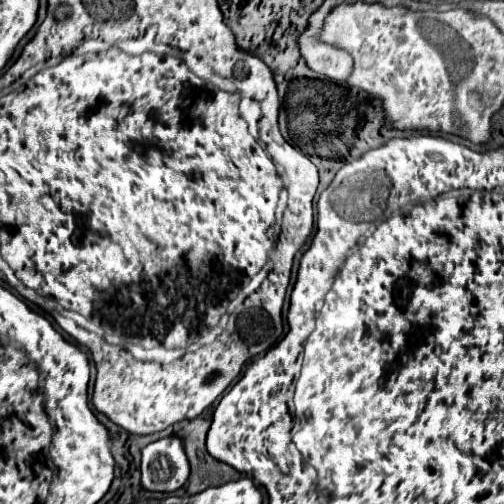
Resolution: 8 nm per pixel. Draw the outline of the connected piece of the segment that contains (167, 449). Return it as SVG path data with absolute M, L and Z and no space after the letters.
M166 437L142 449L142 487L174 493L188 479L188 459L178 437Z

